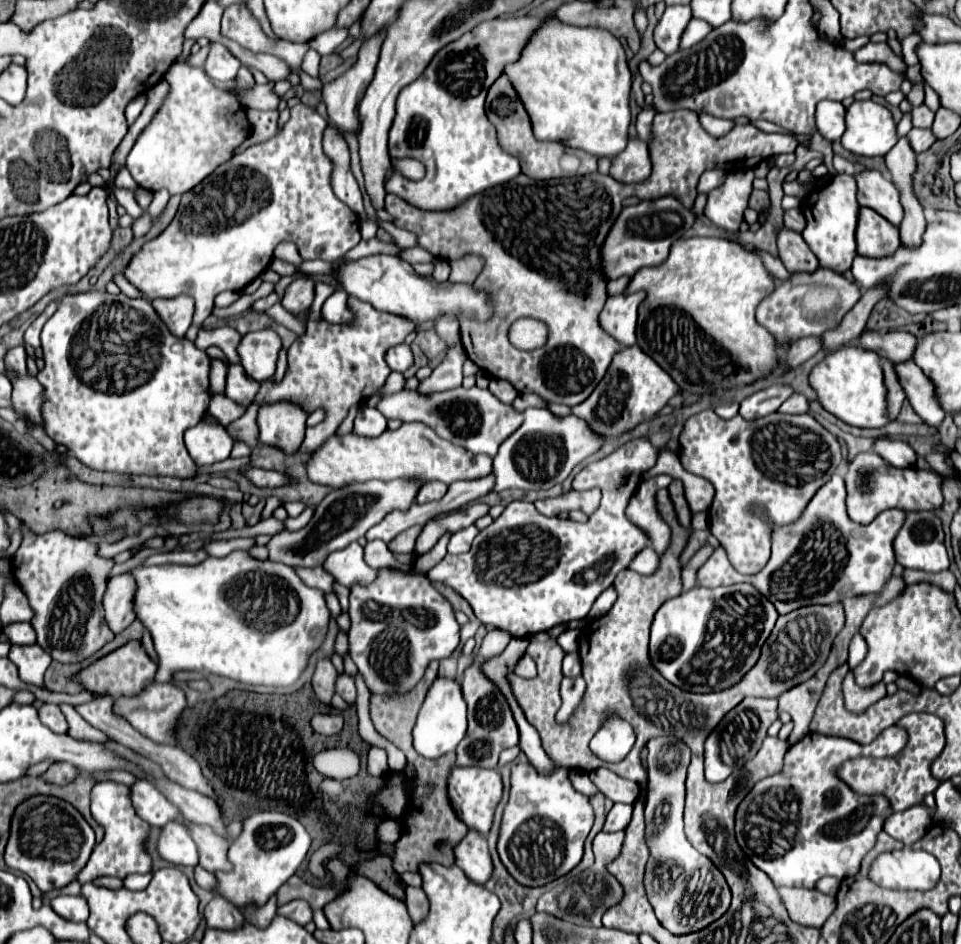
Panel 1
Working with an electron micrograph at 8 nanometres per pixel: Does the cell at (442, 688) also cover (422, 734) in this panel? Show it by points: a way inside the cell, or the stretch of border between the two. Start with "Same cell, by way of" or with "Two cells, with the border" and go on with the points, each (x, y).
Same cell, by way of (436, 711)

